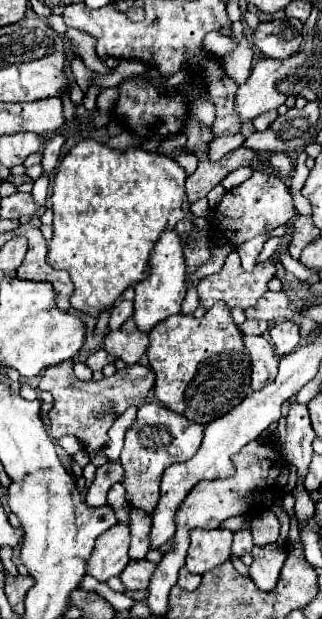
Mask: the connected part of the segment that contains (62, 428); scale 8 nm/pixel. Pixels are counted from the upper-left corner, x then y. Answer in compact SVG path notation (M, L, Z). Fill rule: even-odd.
M65 360L53 368L47 368L39 388L47 390L53 394L55 404L53 410L49 412L49 426L51 426L51 436L55 440L63 436L75 436L79 438L83 450L87 454L97 454L101 452L107 442L109 442L109 428L121 416L129 406L133 404L143 404L149 390L155 384L155 374L151 368L135 364L135 366L125 366L123 370L117 370L113 376L103 378L103 380L91 380L83 382L73 374L73 362Z

